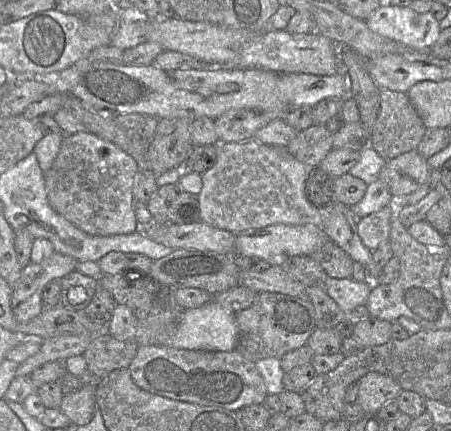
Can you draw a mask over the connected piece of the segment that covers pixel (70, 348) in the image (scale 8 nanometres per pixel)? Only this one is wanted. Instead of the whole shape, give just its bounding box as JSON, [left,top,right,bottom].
[16,336,95,376]

